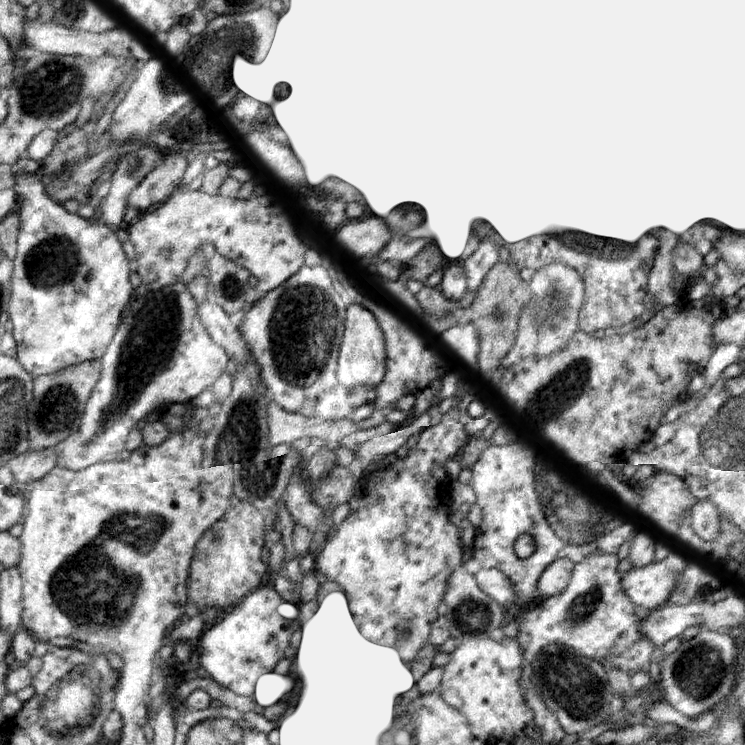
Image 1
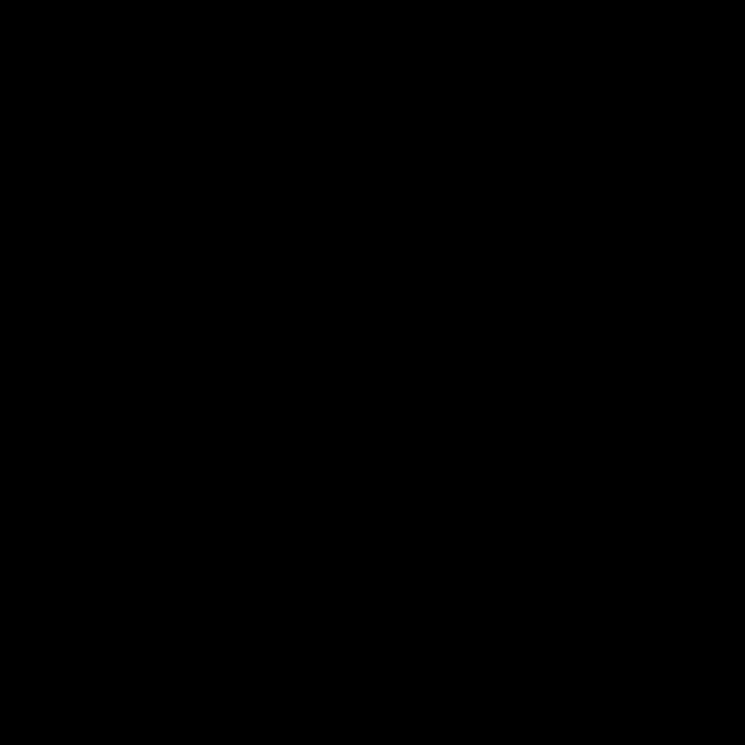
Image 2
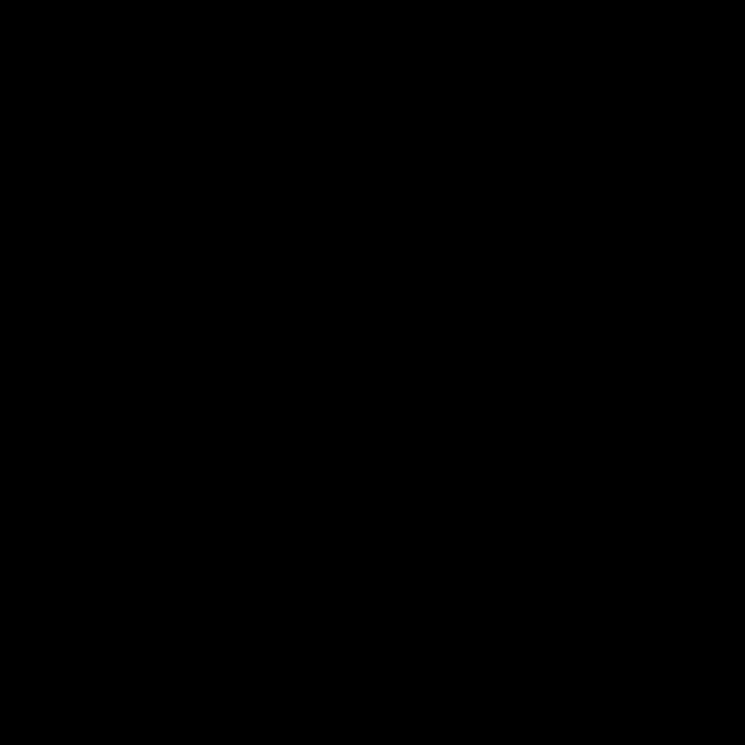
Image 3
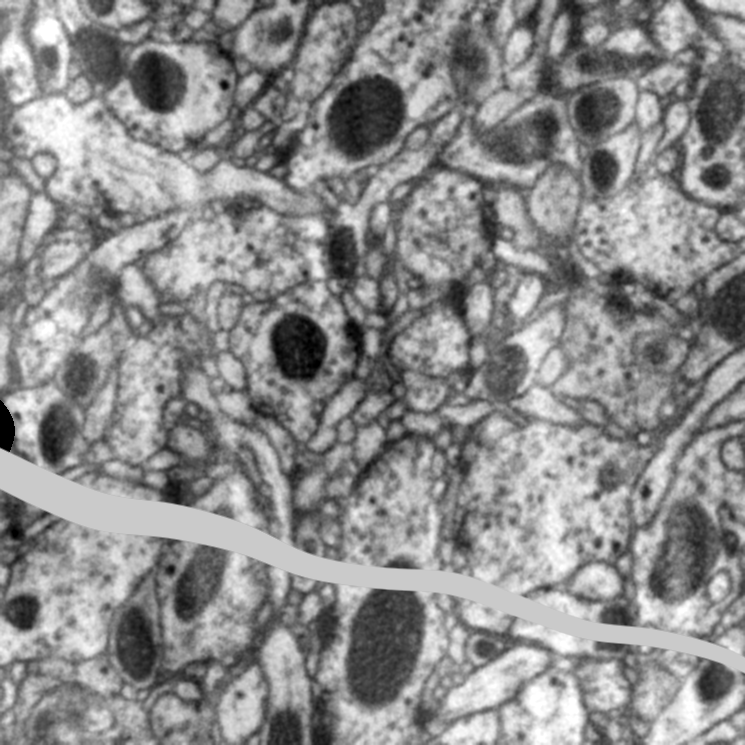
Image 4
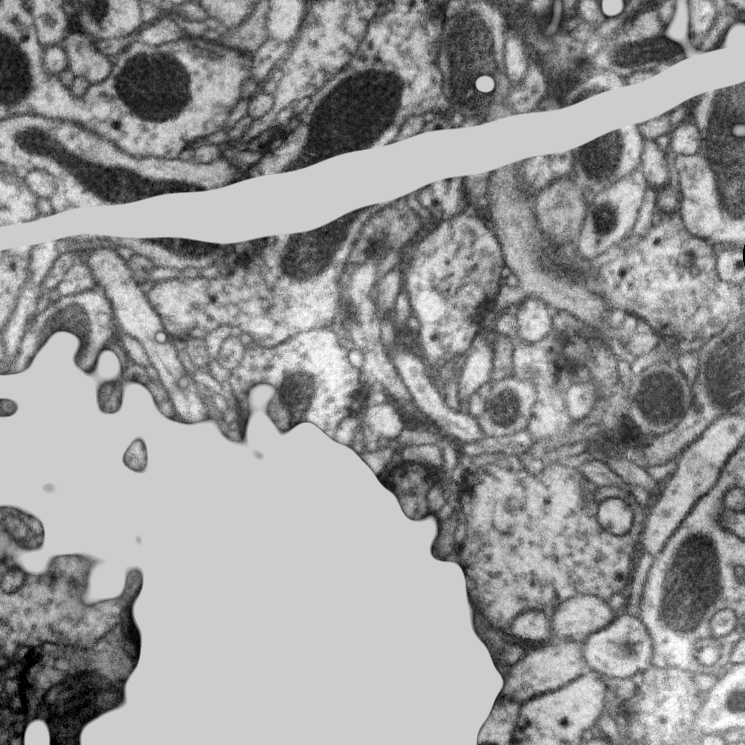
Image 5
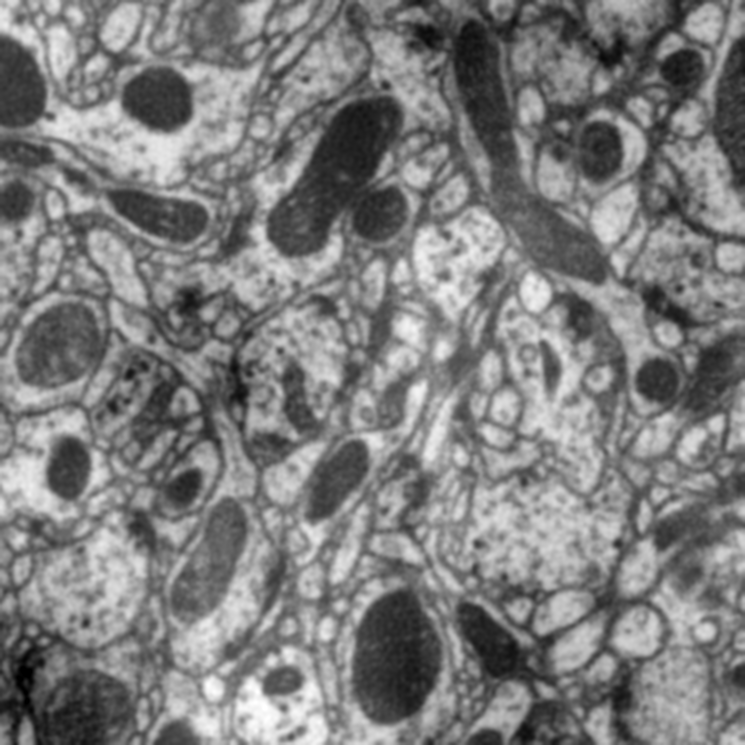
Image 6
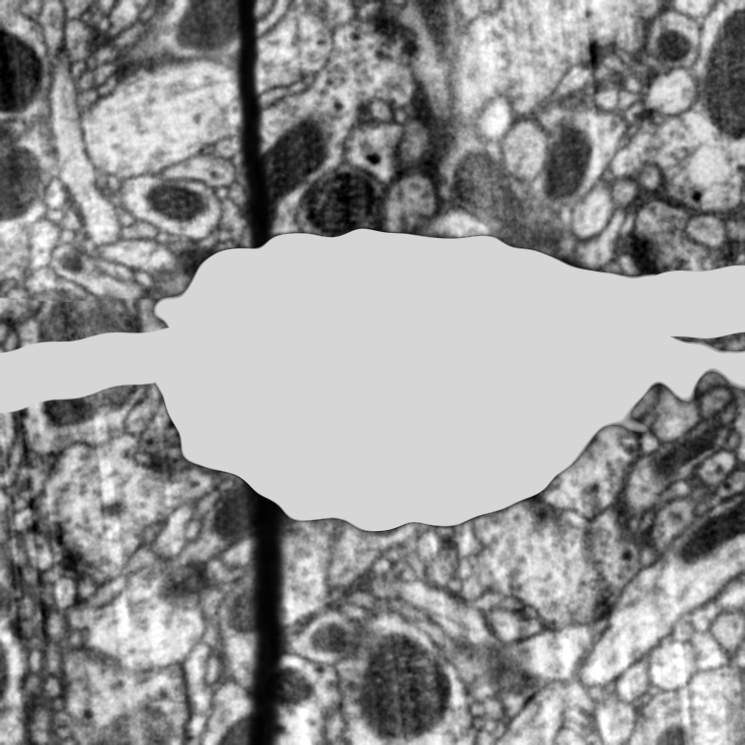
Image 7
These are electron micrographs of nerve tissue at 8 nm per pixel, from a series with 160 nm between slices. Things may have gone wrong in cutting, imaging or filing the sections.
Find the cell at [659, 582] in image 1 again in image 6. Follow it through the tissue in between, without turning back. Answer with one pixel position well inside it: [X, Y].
[552, 616]

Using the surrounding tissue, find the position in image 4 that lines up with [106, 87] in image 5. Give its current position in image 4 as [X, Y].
[117, 79]

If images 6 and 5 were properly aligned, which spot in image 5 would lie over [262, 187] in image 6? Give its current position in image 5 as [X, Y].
[257, 165]

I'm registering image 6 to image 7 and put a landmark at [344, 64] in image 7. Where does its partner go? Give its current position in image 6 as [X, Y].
[384, 81]

